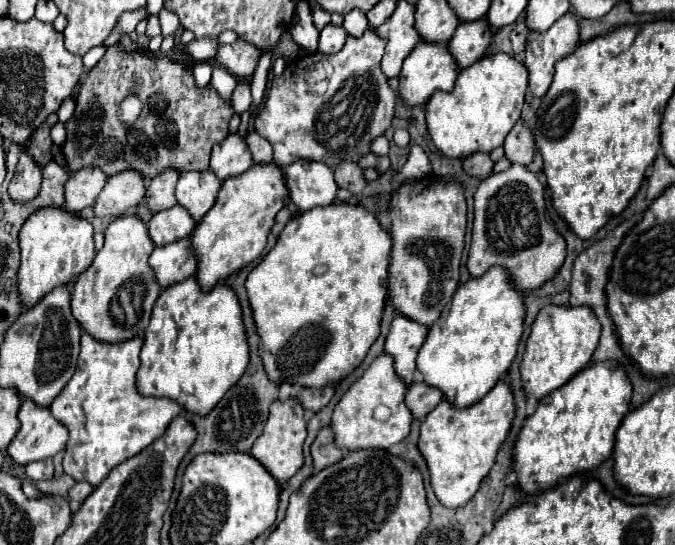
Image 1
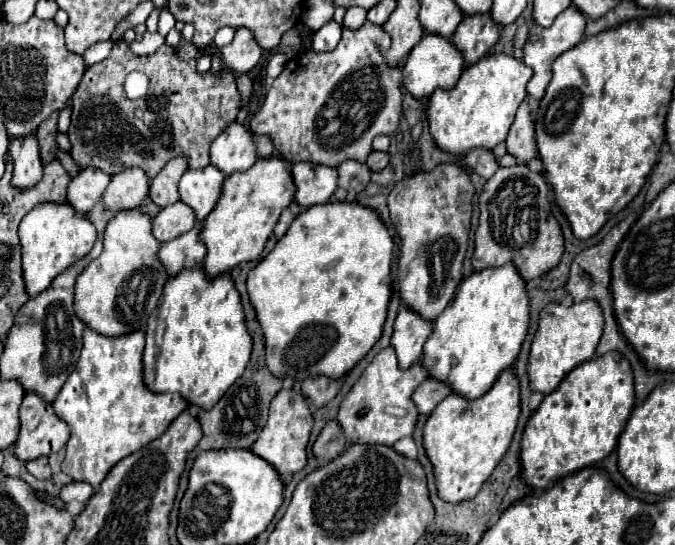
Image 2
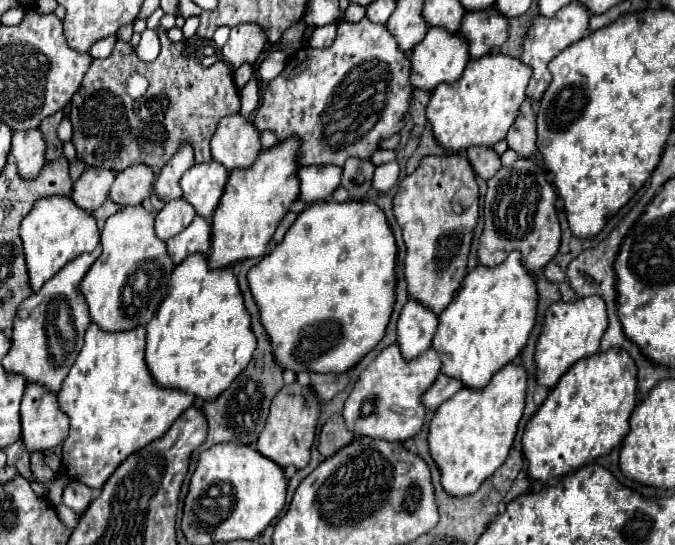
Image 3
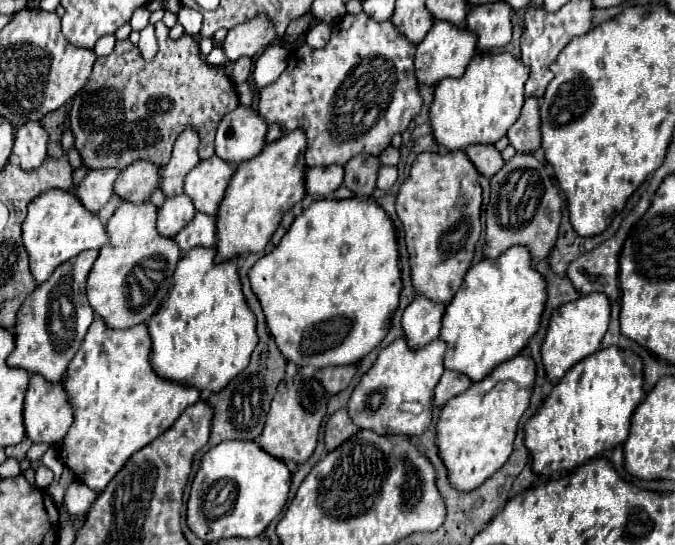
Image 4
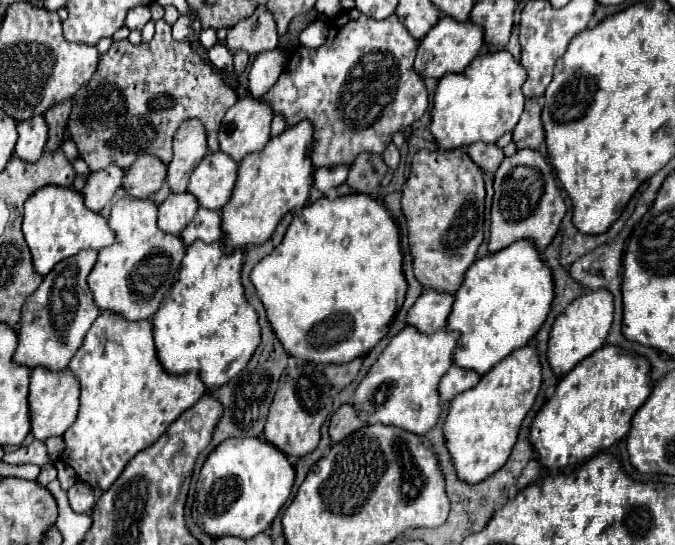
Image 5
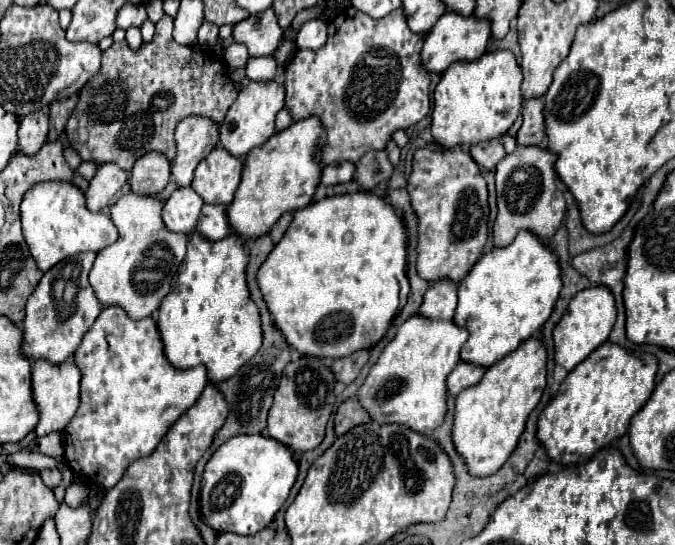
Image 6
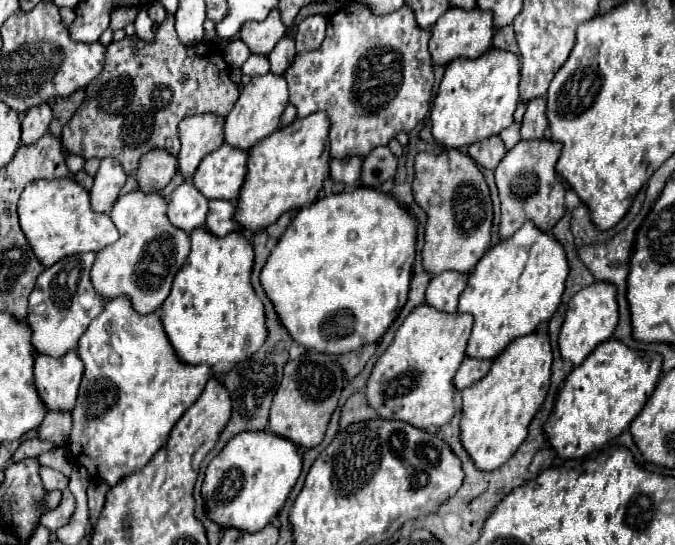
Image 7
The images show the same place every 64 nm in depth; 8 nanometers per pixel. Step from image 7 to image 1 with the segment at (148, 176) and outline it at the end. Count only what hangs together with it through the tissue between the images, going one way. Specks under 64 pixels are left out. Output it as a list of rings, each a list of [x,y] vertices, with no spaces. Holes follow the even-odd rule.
[[[136,170],[120,172],[112,178],[108,178],[104,190],[100,192],[94,212],[96,216],[122,216],[132,212],[142,200],[144,200],[146,182],[142,174],[136,174]]]

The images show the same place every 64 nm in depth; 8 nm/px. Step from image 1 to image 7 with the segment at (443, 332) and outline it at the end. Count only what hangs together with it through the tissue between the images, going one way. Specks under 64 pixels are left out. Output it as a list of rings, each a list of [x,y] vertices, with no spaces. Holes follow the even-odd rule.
[[[526,222],[512,238],[492,246],[470,274],[468,288],[460,296],[458,310],[474,316],[474,328],[466,354],[472,358],[496,358],[514,338],[534,332],[556,312],[568,278],[564,246],[552,232],[542,232]]]

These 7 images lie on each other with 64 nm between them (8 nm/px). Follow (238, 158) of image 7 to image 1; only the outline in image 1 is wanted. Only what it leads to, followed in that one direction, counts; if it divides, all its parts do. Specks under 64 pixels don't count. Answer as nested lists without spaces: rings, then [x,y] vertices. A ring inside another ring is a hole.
[[[212,170],[184,172],[180,174],[178,186],[176,186],[178,204],[184,206],[198,222],[214,206],[220,186],[222,182],[220,178],[216,178],[216,174],[212,174]]]

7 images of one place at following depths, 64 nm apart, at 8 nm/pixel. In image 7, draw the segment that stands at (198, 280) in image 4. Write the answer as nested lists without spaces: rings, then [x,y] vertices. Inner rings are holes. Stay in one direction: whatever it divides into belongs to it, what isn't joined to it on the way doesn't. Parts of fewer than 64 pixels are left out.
[[[204,226],[192,230],[192,250],[174,278],[172,292],[162,304],[164,330],[174,346],[176,356],[186,364],[210,364],[216,374],[226,374],[238,362],[252,356],[268,338],[268,326],[264,318],[264,304],[256,296],[250,282],[254,266],[254,246],[242,232],[230,232],[226,236],[214,236]]]

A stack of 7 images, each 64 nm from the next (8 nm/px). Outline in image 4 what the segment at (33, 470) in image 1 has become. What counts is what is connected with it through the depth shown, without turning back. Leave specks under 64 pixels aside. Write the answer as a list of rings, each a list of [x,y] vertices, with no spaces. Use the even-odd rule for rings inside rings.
[[[40,464],[40,466],[36,468],[36,486],[38,486],[40,490],[46,490],[46,488],[52,484],[52,480],[54,480],[52,470],[46,468],[44,464]]]

